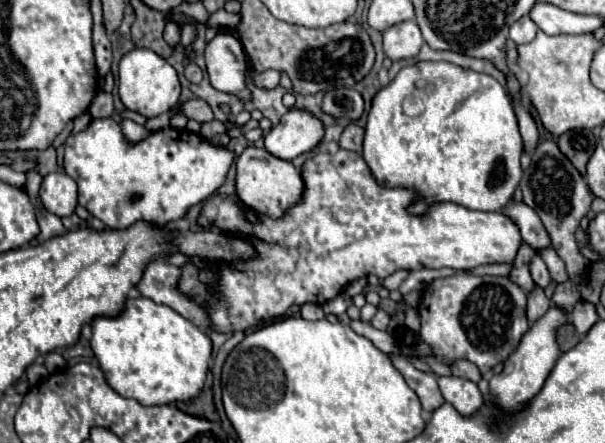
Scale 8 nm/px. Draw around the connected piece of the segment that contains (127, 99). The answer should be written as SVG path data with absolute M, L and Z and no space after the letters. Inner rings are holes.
M133 49L123 55L119 63L119 97L129 111L137 111L143 117L167 113L171 107L175 107L175 103L179 103L179 93L181 85L177 73L167 59L149 49Z

